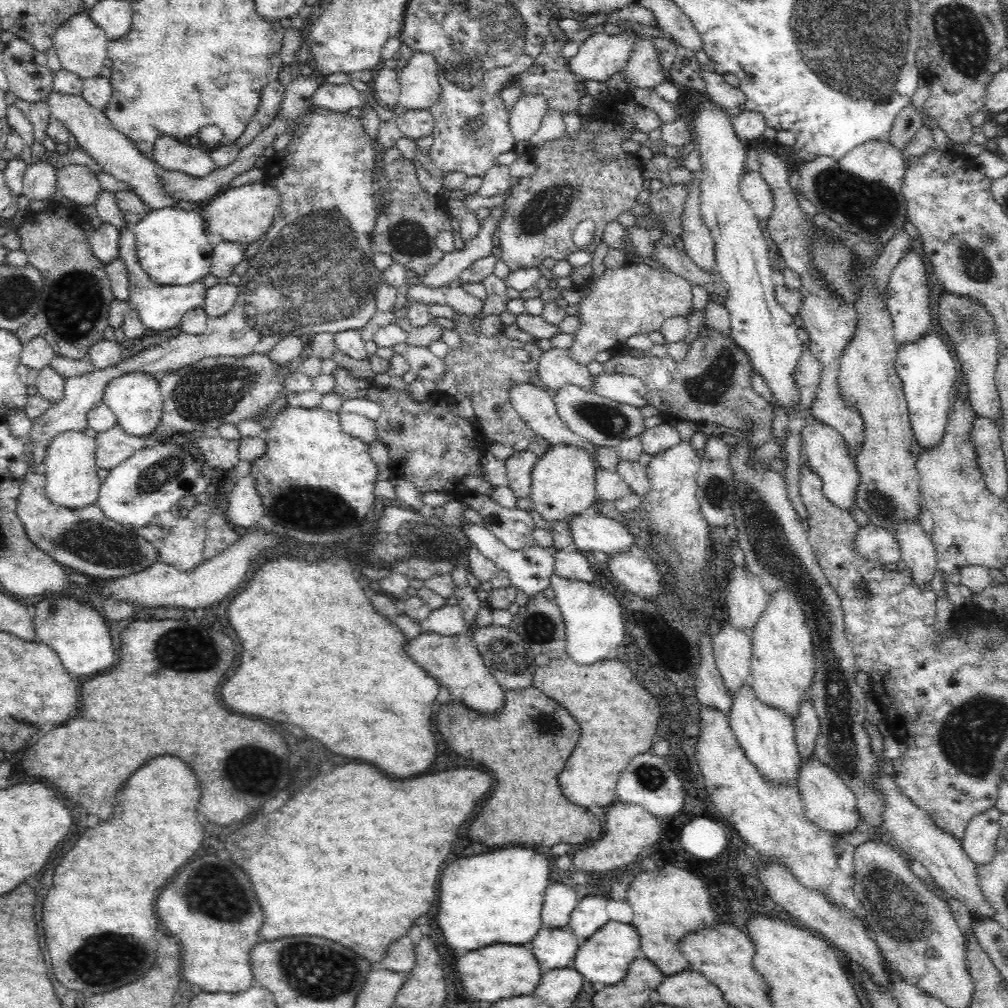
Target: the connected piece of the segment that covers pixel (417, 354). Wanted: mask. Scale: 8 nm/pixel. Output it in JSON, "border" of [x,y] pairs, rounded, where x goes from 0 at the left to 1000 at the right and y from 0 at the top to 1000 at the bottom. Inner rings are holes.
{"border":[[[396,340],[389,345],[391,350],[397,351],[403,357],[406,367],[409,367],[413,373],[433,381],[438,377],[441,359],[431,353],[427,345],[407,343],[404,340]]]}

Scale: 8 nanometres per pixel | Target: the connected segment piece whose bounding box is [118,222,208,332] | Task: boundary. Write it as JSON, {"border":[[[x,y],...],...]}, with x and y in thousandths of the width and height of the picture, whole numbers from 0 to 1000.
{"border":[[[127,220],[121,222],[118,230],[118,250],[117,255],[126,264],[128,274],[128,298],[130,304],[139,313],[144,325],[149,327],[169,327],[180,322],[181,315],[188,308],[200,305],[203,299],[205,286],[201,277],[194,278],[190,282],[179,282],[173,284],[154,283],[143,271],[143,267],[137,261],[135,255],[135,237],[133,224]]]}

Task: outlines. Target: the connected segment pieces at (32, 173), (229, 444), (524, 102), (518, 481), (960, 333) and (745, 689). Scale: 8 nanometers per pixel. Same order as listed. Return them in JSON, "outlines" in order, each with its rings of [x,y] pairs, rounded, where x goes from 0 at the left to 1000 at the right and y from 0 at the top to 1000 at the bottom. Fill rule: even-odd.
{"outlines":[[[[40,159],[27,165],[23,173],[21,192],[32,198],[50,198],[56,194],[56,167],[47,159]]],[[[213,429],[200,433],[196,437],[196,444],[202,452],[202,458],[210,464],[226,466],[237,458],[236,437],[224,437]]],[[[518,94],[505,111],[506,127],[510,139],[524,140],[536,128],[543,112],[542,98],[538,94]]],[[[524,446],[510,448],[501,456],[502,472],[505,483],[514,494],[524,494],[526,490],[526,468],[534,454]]],[[[935,288],[931,294],[931,318],[948,349],[948,355],[954,362],[954,371],[958,374],[964,407],[972,413],[983,415],[992,422],[995,415],[993,398],[987,379],[990,363],[992,337],[989,331],[989,319],[981,312],[975,302],[961,294],[952,294]]],[[[744,676],[738,677],[738,681],[734,681],[725,692],[726,700],[720,710],[742,754],[758,773],[765,774],[764,777],[773,778],[776,774],[781,774],[783,778],[789,780],[792,777],[790,770],[795,750],[788,733],[786,713],[773,702],[761,700],[752,694]]]]}

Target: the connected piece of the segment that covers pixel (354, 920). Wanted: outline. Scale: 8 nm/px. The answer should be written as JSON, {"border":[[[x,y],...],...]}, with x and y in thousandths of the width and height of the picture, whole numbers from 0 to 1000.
{"border":[[[343,758],[335,760],[323,768],[317,768],[308,778],[300,780],[292,792],[288,792],[282,800],[278,800],[270,808],[256,810],[252,815],[240,819],[238,823],[230,825],[230,829],[224,831],[224,841],[230,845],[230,853],[246,865],[246,871],[250,873],[250,881],[254,881],[254,891],[258,893],[258,899],[262,901],[262,921],[258,921],[258,931],[262,933],[274,933],[278,929],[317,929],[331,933],[335,937],[341,937],[343,940],[349,940],[355,948],[361,948],[369,957],[375,956],[381,950],[381,944],[385,937],[405,925],[405,921],[411,917],[411,913],[425,905],[427,899],[433,893],[433,873],[438,855],[442,853],[442,847],[448,841],[448,835],[452,833],[454,823],[446,823],[452,819],[458,819],[462,812],[466,812],[466,806],[470,800],[478,794],[478,790],[486,784],[488,772],[470,762],[454,762],[446,766],[435,766],[425,768],[417,772],[405,772],[405,774],[389,774],[381,768],[377,768],[367,758]]]}

